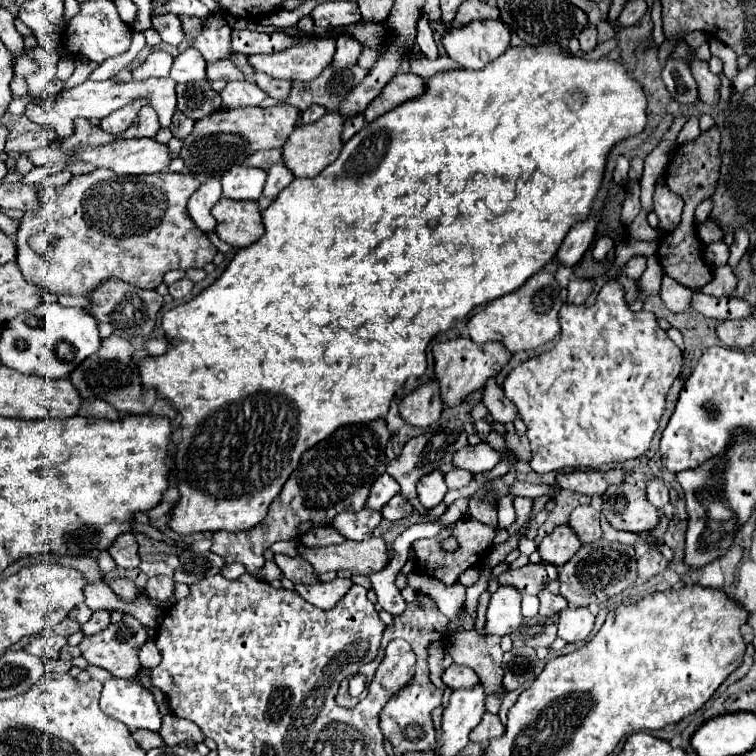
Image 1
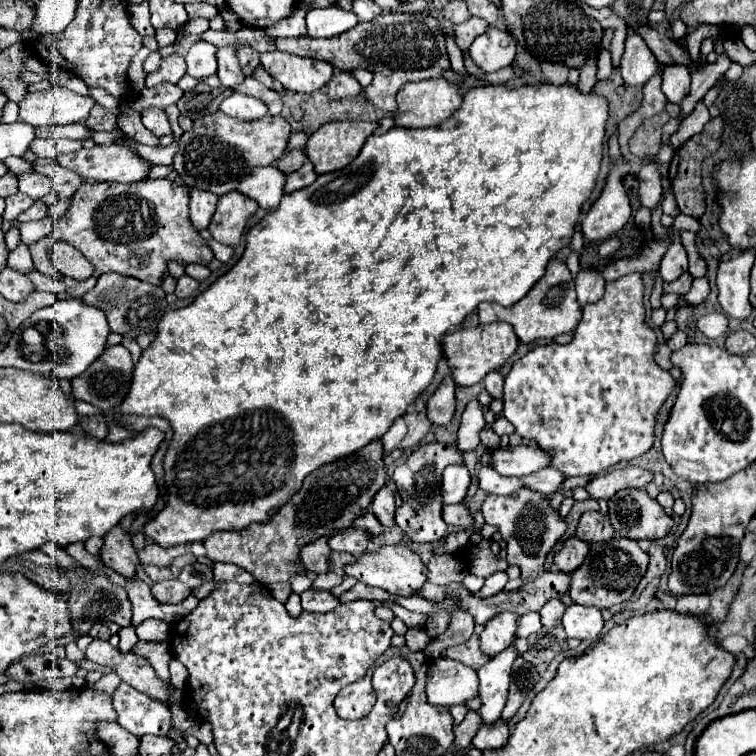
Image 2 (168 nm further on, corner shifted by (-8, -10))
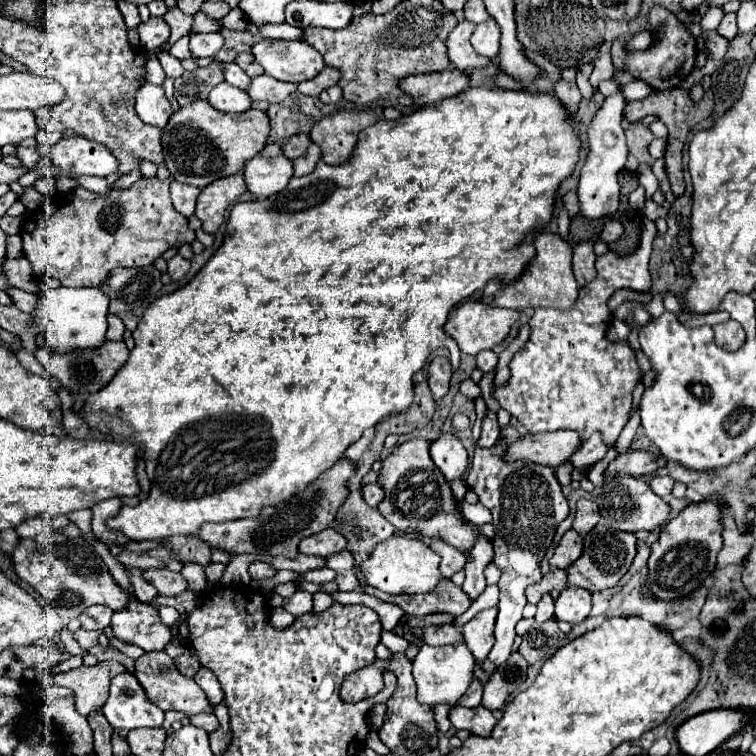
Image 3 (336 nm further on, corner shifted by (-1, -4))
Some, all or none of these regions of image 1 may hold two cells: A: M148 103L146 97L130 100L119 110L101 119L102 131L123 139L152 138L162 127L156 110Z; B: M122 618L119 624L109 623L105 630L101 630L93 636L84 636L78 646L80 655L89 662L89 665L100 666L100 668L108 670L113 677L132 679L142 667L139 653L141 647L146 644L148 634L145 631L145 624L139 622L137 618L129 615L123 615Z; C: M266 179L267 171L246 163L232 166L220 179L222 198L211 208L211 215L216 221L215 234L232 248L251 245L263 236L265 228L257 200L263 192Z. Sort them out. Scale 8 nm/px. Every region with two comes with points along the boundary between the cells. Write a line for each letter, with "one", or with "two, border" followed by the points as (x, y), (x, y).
A: two, border (147, 105), (136, 114), (132, 123), (126, 129), (116, 135)
B: one
C: two, border (222, 197), (239, 199), (256, 201)

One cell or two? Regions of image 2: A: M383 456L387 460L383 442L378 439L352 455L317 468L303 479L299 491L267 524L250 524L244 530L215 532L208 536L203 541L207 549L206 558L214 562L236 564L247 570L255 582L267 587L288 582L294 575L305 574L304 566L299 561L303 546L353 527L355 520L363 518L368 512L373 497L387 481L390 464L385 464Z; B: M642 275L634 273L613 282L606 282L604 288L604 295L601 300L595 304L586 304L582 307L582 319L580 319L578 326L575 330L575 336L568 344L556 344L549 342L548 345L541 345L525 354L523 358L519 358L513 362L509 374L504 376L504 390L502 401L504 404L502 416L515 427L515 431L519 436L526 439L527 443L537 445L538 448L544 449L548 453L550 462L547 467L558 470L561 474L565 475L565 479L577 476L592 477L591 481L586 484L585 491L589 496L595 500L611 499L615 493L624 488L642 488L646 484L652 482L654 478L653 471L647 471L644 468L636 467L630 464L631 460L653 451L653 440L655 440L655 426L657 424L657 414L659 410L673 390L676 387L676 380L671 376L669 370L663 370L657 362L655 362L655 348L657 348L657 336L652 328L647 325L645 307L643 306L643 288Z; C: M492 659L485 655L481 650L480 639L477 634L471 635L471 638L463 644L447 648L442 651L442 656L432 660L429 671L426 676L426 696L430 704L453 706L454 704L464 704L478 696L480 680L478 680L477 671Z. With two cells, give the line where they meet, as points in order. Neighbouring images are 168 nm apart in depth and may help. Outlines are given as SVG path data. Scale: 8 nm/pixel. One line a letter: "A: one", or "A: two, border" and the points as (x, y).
A: one
B: two, border (629, 463), (617, 465), (602, 474), (592, 477)
C: two, border (442, 656), (460, 661), (476, 669)

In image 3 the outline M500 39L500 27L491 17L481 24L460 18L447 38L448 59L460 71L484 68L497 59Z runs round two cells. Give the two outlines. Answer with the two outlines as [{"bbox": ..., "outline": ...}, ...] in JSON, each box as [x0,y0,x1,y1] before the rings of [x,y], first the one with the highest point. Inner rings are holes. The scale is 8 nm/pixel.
[{"bbox":[471,17,500,59],"outline":[[[491,17],[477,24],[471,35],[471,44],[477,54],[483,57],[497,59],[500,50],[500,27]]]},{"bbox":[446,18,494,72],"outline":[[[460,18],[458,25],[450,31],[446,47],[448,59],[454,68],[460,71],[470,72],[473,69],[481,69],[494,62],[493,58],[483,57],[476,53],[471,44],[471,35],[477,24]]]}]

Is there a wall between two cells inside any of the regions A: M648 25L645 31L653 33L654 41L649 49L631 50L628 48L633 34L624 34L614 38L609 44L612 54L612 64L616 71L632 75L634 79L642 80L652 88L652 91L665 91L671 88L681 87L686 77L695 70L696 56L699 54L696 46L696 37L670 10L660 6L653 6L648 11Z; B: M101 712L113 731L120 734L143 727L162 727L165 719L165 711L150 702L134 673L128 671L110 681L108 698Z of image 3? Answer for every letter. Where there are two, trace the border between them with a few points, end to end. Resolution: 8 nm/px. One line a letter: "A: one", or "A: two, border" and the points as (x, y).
A: one
B: one

